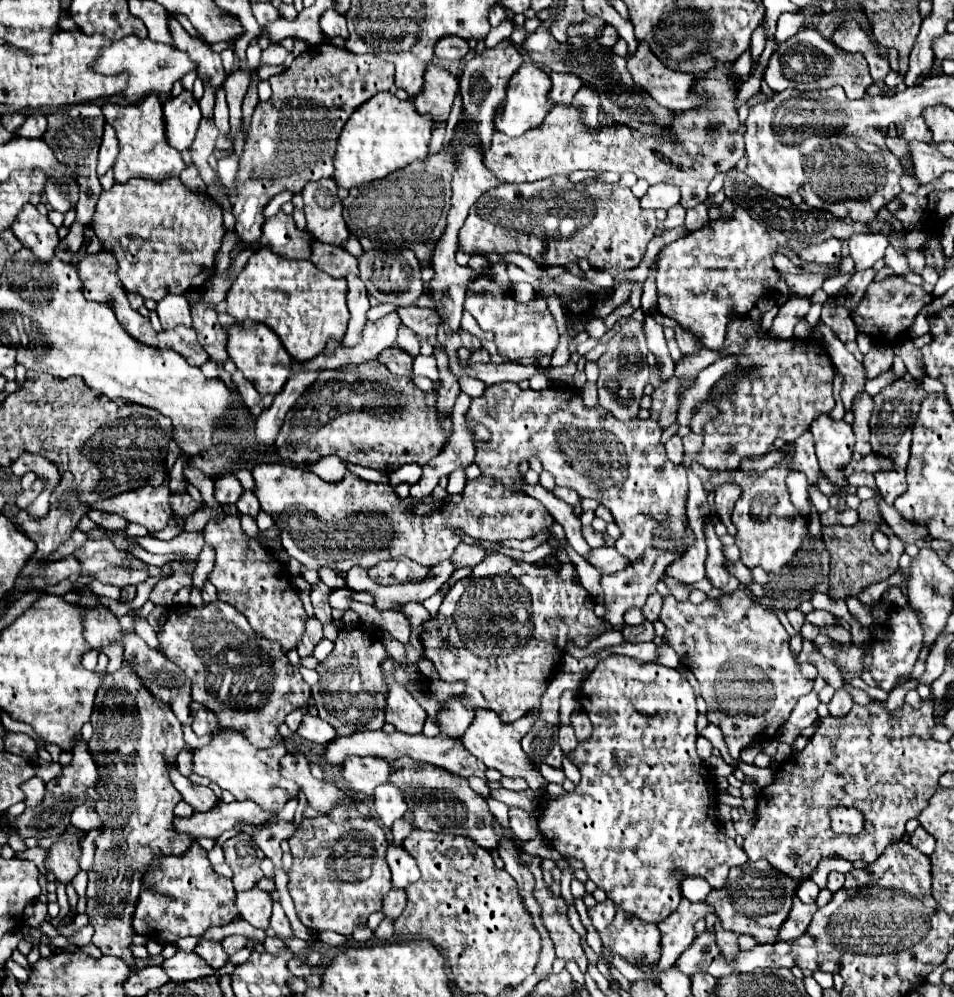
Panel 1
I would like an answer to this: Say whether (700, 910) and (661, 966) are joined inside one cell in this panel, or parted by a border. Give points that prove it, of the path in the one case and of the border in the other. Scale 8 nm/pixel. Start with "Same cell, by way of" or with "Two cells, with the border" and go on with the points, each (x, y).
Same cell, by way of (680, 938)

